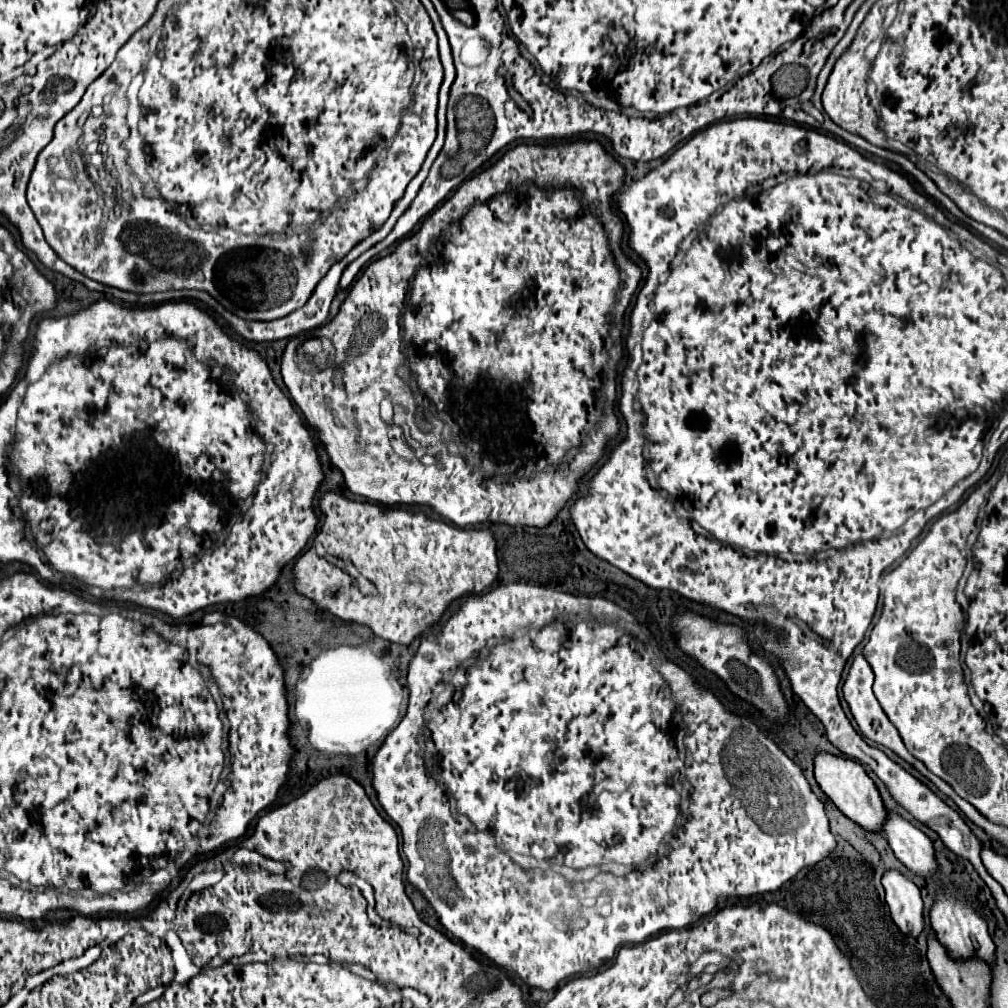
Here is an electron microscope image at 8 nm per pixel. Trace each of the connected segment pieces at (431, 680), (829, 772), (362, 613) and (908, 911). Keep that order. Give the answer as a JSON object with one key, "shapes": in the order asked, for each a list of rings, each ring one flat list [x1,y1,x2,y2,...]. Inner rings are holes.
{"shapes":[[[511,583,511,585,501,585,501,587,497,587,497,589,493,589,493,591,489,591,489,593,485,593,485,595,471,595,471,597,467,597,467,599,465,599,465,603,461,603,461,607,459,607,459,609,457,609,457,611,455,611,455,613,453,613,453,615,451,615,451,619,449,619,449,621,447,621,447,623,445,623,445,625,443,625,443,627,439,627,439,631,437,631,437,633,435,633,435,635,429,635,429,637,423,637,423,639,421,639,421,645,419,645,419,651,417,651,417,655,415,655,415,657,413,657,413,661,411,661,411,665,409,665,409,675,407,675,407,683,409,683,409,691,411,691,411,697,409,697,409,709,407,709,407,715,405,715,405,717,403,717,403,721,401,721,401,723,399,723,399,727,397,727,397,729,395,729,395,731,393,731,393,733,391,733,391,735,389,735,389,737,387,737,387,739,385,739,385,743,383,743,383,745,381,745,381,749,379,749,379,751,377,751,377,755,375,755,375,759,373,759,373,787,375,787,375,791,377,791,377,797,379,797,379,803,381,803,381,807,383,807,383,809,385,809,385,813,387,813,387,815,389,815,389,817,391,817,391,819,393,819,393,821,395,821,395,823,397,823,397,825,399,825,399,827,401,827,401,835,403,835,403,853,405,853,405,857,407,857,407,861,409,861,409,869,407,869,407,877,409,877,409,881,411,881,411,883,413,883,413,885,415,885,415,887,417,887,417,889,419,889,419,891,421,891,421,893,423,893,423,895,425,895,425,899,427,899,427,901,429,901,429,903,431,903,431,907,433,907,433,909,435,909,435,911,437,911,437,915,439,915,439,921,441,921,441,925,443,925,443,927,445,927,445,929,447,929,447,931,449,931,449,933,451,933,451,935,455,935,455,937,459,937,459,939,461,939,461,941,463,941,463,943,465,943,465,945,469,945,469,947,473,947,473,949,481,949,481,953,485,953,485,955,487,955,487,957,489,957,489,959,491,959,491,961,495,961,495,963,497,963,497,965,501,965,501,967,505,967,505,969,509,969,509,971,513,971,513,973,517,973,517,975,519,975,519,977,521,977,521,979,523,979,523,981,525,981,525,983,527,983,527,985,531,985,531,987,539,987,539,989,543,989,543,991,551,991,551,989,555,989,555,987,557,987,557,983,559,983,559,981,563,981,563,979,567,979,567,977,573,977,573,975,583,975,583,973,589,973,589,971,591,971,591,969,595,969,595,967,599,967,599,965,601,965,601,963,603,963,603,961,607,961,607,959,613,959,613,955,615,955,615,951,617,951,617,949,619,949,619,947,621,947,621,945,627,945,627,943,641,943,641,941,645,941,645,939,649,939,649,937,651,937,651,935,653,935,653,933,659,933,659,931,663,931,663,929,681,929,681,927,689,927,689,925,693,925,693,923,697,923,697,921,699,921,699,919,703,919,703,917,705,917,705,915,707,915,707,913,711,913,711,911,713,911,713,909,715,909,715,907,717,907,717,905,723,905,723,903,725,903,725,901,727,901,727,899,733,899,733,897,751,897,751,895,759,895,759,893,769,893,769,891,777,891,777,889,779,889,779,887,781,887,781,885,783,885,783,883,785,883,785,881,789,881,789,879,793,879,793,877,795,877,795,875,797,875,797,873,799,873,799,871,801,871,801,869,803,869,803,867,809,867,809,865,815,865,815,863,819,863,819,861,823,861,823,859,825,859,825,857,829,857,829,853,831,853,831,851,833,851,833,849,835,849,835,847,837,847,837,841,835,841,835,837,833,837,833,833,831,833,831,831,829,831,829,821,827,821,827,815,825,815,825,809,823,809,823,803,821,803,821,801,819,801,819,799,817,799,817,797,815,797,815,793,813,793,813,791,811,791,811,787,809,787,809,783,807,783,807,779,805,779,805,777,803,777,803,771,801,771,801,769,799,769,799,767,797,767,797,765,795,765,795,763,793,763,793,761,791,761,791,759,789,759,789,757,785,757,785,753,783,753,783,751,779,751,779,749,777,749,777,747,775,747,775,743,773,743,773,741,771,741,771,739,767,739,767,737,765,737,765,735,763,735,763,733,761,733,761,731,759,731,759,729,757,729,757,727,755,727,755,725,753,725,753,723,751,723,751,721,749,721,749,719,741,719,741,717,729,717,729,711,727,711,727,709,725,709,725,707,723,707,723,705,721,705,721,703,719,703,719,699,717,699,717,697,715,697,715,695,713,695,713,693,709,693,709,691,707,691,707,689,701,689,701,687,699,687,699,685,697,685,697,683,695,683,695,681,693,681,693,679,691,679,691,677,689,677,689,675,687,675,687,673,685,673,685,671,683,671,683,669,681,669,681,667,677,667,677,665,675,665,675,663,671,663,671,661,667,661,667,659,663,659,663,655,661,655,661,653,659,653,659,649,657,649,657,647,647,647,647,649,649,649,649,651,651,651,651,659,649,659,649,655,647,655,647,653,645,653,645,651,637,651,637,647,635,647,635,641,633,641,633,637,631,637,631,635,627,635,627,633,623,633,623,631,621,631,621,629,619,629,619,627,617,627,617,623,615,623,615,621,617,621,617,619,621,619,621,621,623,621,623,623,625,623,625,625,627,625,627,627,629,627,629,629,631,629,631,627,633,627,633,631,635,631,635,627,641,627,641,625,639,625,639,623,637,623,637,621,635,621,635,617,633,617,633,615,631,615,631,613,627,613,627,611,625,611,625,609,619,609,619,607,617,607,617,605,615,605,615,607,613,607,613,603,611,603,611,601,607,601,607,599,601,599,601,597,599,597,599,595,594,595,594,596,593,596,593,597,587,597,587,596,576,596,576,595,573,595,573,594,570,594,570,593,565,593,565,592,562,592,562,591,559,591,559,590,557,590,557,589,553,589,553,587,543,587,543,586,542,586,542,585,523,585,523,583],[573,615,582,615,582,616,580,616,580,617,578,617,578,618,575,618,575,617,574,617,574,618,573,618,573,619,575,619,575,621,579,621,579,620,585,620,585,619,588,619,588,620,596,620,596,619,606,619,606,620,607,620,607,621,583,621,583,623,571,623,571,621,569,621,569,619,572,619,572,616,573,616],[489,639,501,639,501,640,500,640,500,642,498,642,498,643,497,643,497,644,496,644,496,645,495,645,495,646,494,646,494,647,493,647,493,649,491,649,491,655,489,655,489,657,487,657,487,659,475,659,475,661,473,661,473,663,469,663,469,665,461,665,461,667,459,667,459,669,457,669,457,671,455,671,455,673,451,673,451,677,449,677,449,679,447,679,447,681,445,681,445,683,443,683,443,677,445,677,445,675,447,675,447,673,449,673,449,671,451,671,451,669,455,669,455,665,459,665,459,661,471,661,471,657,475,657,475,653,479,653,479,649,483,649,483,645,487,645,487,643,489,643],[677,707,679,707,679,711,681,711,681,717,683,717,683,723,685,723,685,729,687,729,687,735,685,735,685,739,683,739,683,743,685,743,685,765,687,765,687,779,689,779,689,783,691,783,691,785,693,785,693,789,691,789,691,793,689,793,689,797,691,797,691,817,687,817,687,825,683,825,683,829,679,829,679,833,675,833,675,837,671,837,671,849,669,849,669,851,663,851,663,853,659,853,659,861,655,861,655,860,656,860,656,858,655,858,655,857,656,857,656,855,657,855,657,851,659,851,659,845,661,845,661,841,663,841,663,837,665,837,665,835,667,835,667,833,669,833,669,831,673,831,673,827,675,827,675,819,677,819,677,815,679,815,679,799,681,799,681,797,679,797,679,795,681,795,681,779,683,779,683,771,685,771,685,765,683,765,683,761,679,761,679,749,677,749,677,745,675,745,675,733,673,733,673,723,671,723,671,719,673,719,673,713,675,713,675,709,677,709],[427,709,429,709,429,711,431,711,431,721,427,721,427,743,426,743,426,742,424,742,424,741,422,741,422,742,421,742,421,739,423,739,423,737,425,737,425,715,427,715],[423,759,425,759,425,763,427,763,427,765,437,765,437,769,439,769,439,777,441,777,441,783,443,783,443,785,445,785,445,791,447,791,447,795,449,795,449,799,451,799,451,801,455,801,455,807,457,807,457,811,459,811,459,813,463,813,463,815,467,815,467,817,469,817,469,819,471,819,471,821,473,821,473,825,475,825,475,827,477,827,477,829,485,829,485,831,489,831,489,833,493,833,493,837,495,837,495,841,497,841,497,845,499,845,499,847,503,847,503,849,499,849,499,847,497,847,497,845,495,845,495,841,489,841,489,837,487,837,487,839,485,839,485,833,471,833,471,821,467,821,467,817,459,817,459,813,455,813,455,809,451,809,451,805,447,805,447,797,443,797,443,785,439,785,439,781,436,781,436,780,434,780,434,779,433,779,433,778,430,778,430,777,429,777,429,776,428,776,428,774,427,774,427,772,426,772,426,771,425,771,425,770,424,770,424,768,425,768,425,767,424,767,424,762,423,762],[427,823,431,823,431,825,433,825,433,831,421,831,421,829,423,829,423,827,425,827,425,825,427,825],[589,866,590,866,590,867,592,867,592,868,593,868,593,877,594,877,594,878,593,878,593,879,591,879,591,880,590,880,590,881,589,881,589,882,586,882,586,883,585,883,585,882,579,882,579,883,575,883,575,884,570,884,570,883,568,883,568,882,567,882,567,881,565,881,565,880,563,880,563,879,560,879,560,878,558,878,558,877,557,877,557,874,558,874,558,873,554,873,554,872,553,872,553,871,552,871,552,869,561,869,561,875,563,875,563,874,564,874,564,875,566,875,566,868,565,868,565,869,564,869,564,868,563,868,563,867,568,867,568,868,572,868,572,869,581,869,581,867,589,867],[599,872,610,872,610,873,611,873,611,874,614,874,614,875,616,875,616,876,617,876,617,877,618,877,618,878,621,878,621,879,622,879,622,878,624,878,624,877,625,877,625,876,626,876,626,878,625,878,625,879,623,879,623,880,621,880,621,881,619,881,619,879,606,879,606,873,605,873,605,875,603,875,603,876,597,876,597,875,598,875,598,874,599,874]],[[819,753,815,757,815,779,817,779,817,785,821,787,821,791,837,805,837,809,845,817,855,821,865,831,883,833,883,825,887,821,887,809,879,797,875,783,871,781,871,777,865,773,865,769,859,763,845,759,845,757]],[[325,493,319,501,319,507,325,515,325,521,321,525,321,531,315,535,309,551,305,551,295,563,295,589,301,595,313,599,319,609,327,609,345,621,367,625,377,637,383,637,391,643,409,645,415,637,431,631,455,599,471,593,481,593,497,577,499,569,495,539,487,529,461,529,455,525,447,525,445,521,431,521,423,513,349,501,339,493],[333,557,349,559,369,581,358,575,355,577,357,589,353,577,337,567,333,563]],[[887,871,881,881,887,893,887,905,891,909,893,923,907,937,919,937,925,929,925,921,923,901,917,885,899,871]]]}

